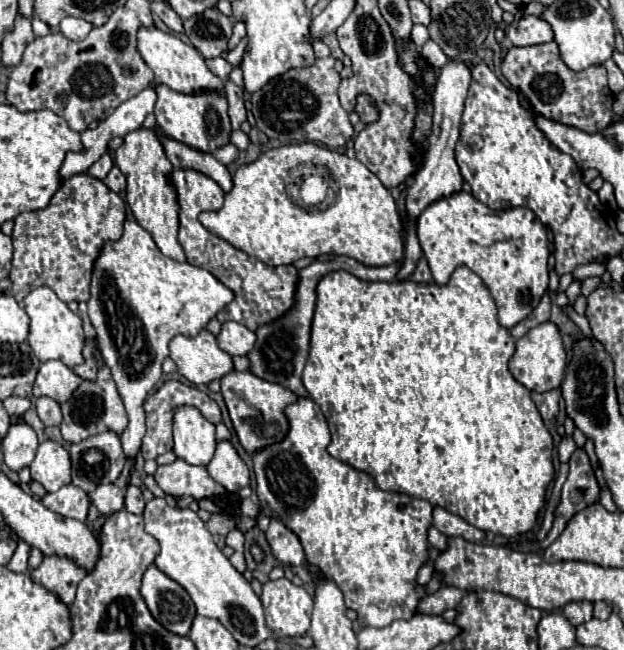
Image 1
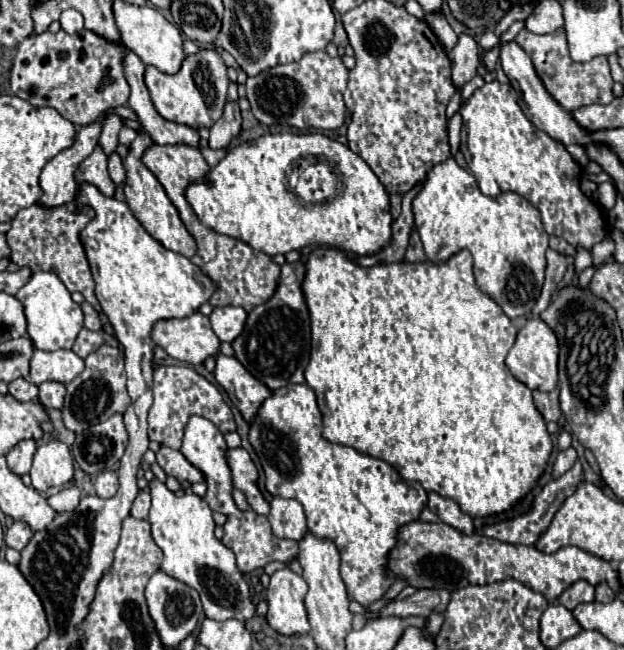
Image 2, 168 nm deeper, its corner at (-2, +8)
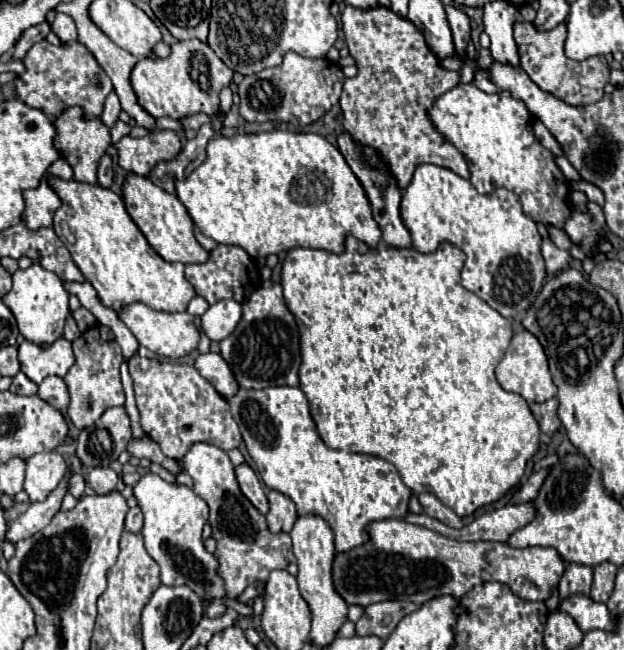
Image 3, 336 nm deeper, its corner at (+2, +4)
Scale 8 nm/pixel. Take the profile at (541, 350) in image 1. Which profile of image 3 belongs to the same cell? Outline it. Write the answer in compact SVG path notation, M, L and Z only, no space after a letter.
M521 330L519 334L513 336L513 340L511 340L503 360L499 362L495 374L497 374L499 384L505 390L521 394L527 402L545 402L545 400L549 400L549 398L553 398L557 394L557 386L551 380L545 350L543 350L541 342L537 340L537 336L531 334L529 330Z

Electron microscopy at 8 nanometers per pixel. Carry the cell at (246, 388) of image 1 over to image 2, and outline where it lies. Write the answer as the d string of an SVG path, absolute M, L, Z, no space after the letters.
M219 354L215 362L215 380L225 388L243 418L251 422L263 400L271 396L271 390L265 388L257 378L253 378L235 356Z

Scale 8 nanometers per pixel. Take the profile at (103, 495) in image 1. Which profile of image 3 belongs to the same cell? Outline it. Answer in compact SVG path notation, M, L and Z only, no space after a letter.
M93 468L89 472L87 484L97 492L97 494L109 494L115 490L119 482L119 476L111 468Z

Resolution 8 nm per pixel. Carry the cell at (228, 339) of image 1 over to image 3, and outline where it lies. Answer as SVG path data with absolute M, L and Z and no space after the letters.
M221 300L201 316L201 328L209 340L225 340L241 320L241 304L235 300Z

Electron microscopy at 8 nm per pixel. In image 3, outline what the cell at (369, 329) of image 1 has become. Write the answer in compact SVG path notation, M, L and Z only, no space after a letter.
M349 236L345 246L347 248L343 254L333 254L325 250L289 250L281 270L285 302L293 312L301 334L303 364L299 368L299 380L301 380L299 388L305 392L309 400L311 416L317 424L317 432L329 448L343 450L343 452L373 454L391 462L397 468L403 484L409 486L415 494L421 494L423 490L431 492L445 506L451 506L455 514L459 514L461 518L471 516L477 508L497 502L511 488L515 488L525 474L527 460L535 456L539 450L541 430L529 410L527 400L515 392L503 390L495 378L495 368L501 362L513 336L511 322L503 318L497 310L493 310L487 302L483 302L479 296L475 296L473 292L461 286L461 268L465 264L465 254L451 244L441 244L431 254L419 254L413 248L399 250L399 248L383 246L381 250L379 248L369 250L363 242L357 242L355 238Z

